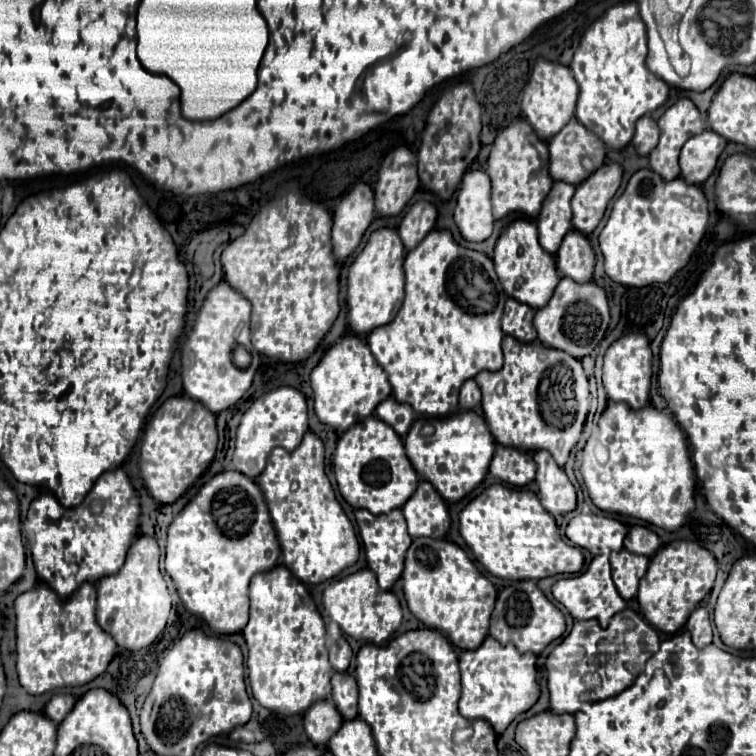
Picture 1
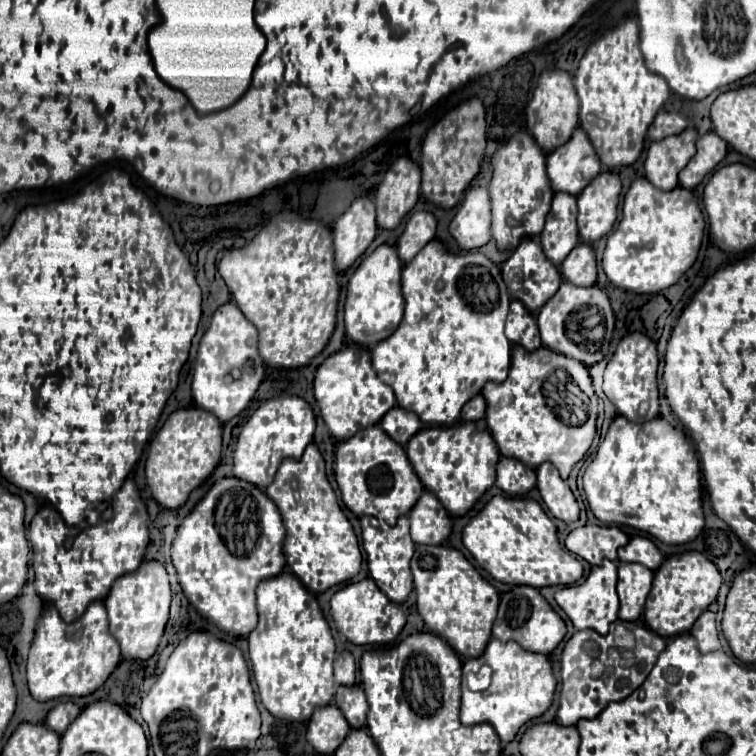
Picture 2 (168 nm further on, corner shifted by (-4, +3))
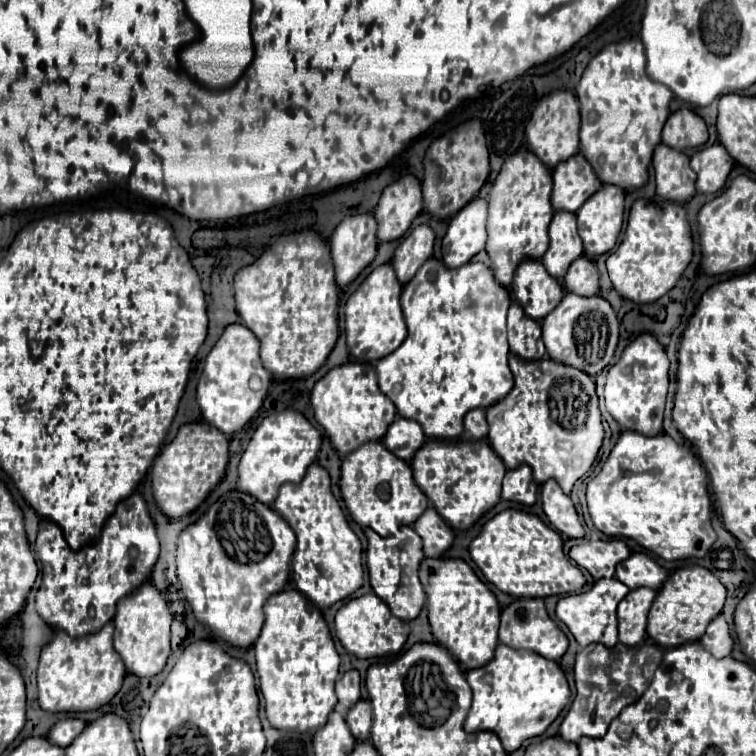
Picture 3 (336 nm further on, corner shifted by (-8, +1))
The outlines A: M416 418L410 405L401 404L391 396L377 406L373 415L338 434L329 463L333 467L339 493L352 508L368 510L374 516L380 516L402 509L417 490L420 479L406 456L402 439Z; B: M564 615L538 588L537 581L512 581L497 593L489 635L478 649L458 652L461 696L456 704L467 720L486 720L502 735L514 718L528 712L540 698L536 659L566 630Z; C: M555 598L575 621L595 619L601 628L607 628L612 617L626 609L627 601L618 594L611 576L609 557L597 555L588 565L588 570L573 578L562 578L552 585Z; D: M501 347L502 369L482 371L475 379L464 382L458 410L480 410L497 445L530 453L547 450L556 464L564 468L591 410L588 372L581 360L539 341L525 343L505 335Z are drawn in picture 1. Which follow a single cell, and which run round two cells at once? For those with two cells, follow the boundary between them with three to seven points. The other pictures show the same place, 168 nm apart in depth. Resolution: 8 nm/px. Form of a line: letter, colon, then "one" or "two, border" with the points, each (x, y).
A: two, border (373, 414), (384, 421), (401, 438)
B: two, border (488, 635), (491, 635), (502, 644), (511, 643), (522, 653), (532, 651), (537, 655)
C: one
D: two, border (475, 379), (475, 383), (481, 393), (480, 409)

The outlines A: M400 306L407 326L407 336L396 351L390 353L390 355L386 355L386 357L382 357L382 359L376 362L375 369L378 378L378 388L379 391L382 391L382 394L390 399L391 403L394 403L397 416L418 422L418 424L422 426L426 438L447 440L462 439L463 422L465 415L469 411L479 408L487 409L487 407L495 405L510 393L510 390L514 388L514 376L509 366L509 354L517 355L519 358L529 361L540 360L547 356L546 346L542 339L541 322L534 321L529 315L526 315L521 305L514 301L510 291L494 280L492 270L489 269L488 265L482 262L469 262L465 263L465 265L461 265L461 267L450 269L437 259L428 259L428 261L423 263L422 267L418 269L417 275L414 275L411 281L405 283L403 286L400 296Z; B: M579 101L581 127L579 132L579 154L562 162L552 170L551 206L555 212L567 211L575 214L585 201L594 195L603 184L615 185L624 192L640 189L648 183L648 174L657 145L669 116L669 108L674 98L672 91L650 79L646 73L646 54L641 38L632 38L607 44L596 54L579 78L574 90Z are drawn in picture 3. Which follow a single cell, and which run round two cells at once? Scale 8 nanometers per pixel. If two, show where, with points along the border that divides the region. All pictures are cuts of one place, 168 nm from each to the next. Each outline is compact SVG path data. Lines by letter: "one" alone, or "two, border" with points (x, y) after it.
A: two, border (514, 301), (506, 311), (506, 341), (509, 353)
B: two, border (579, 154), (589, 164), (595, 176), (603, 183)

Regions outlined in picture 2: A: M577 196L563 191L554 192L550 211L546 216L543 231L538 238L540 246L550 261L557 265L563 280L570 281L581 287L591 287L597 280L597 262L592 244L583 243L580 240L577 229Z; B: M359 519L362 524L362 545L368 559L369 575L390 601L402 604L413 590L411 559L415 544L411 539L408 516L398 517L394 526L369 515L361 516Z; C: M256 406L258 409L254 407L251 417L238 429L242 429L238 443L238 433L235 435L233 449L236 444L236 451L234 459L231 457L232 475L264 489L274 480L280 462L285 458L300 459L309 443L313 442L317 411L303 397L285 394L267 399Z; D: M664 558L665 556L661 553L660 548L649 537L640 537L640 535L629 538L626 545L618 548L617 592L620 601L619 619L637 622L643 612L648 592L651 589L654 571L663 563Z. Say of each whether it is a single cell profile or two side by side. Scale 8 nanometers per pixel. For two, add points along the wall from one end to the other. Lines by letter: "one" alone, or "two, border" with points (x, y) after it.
A: two, border (580, 242), (565, 256), (558, 267)
B: one
C: one
D: two, border (618, 561), (637, 562), (645, 565), (653, 572)

